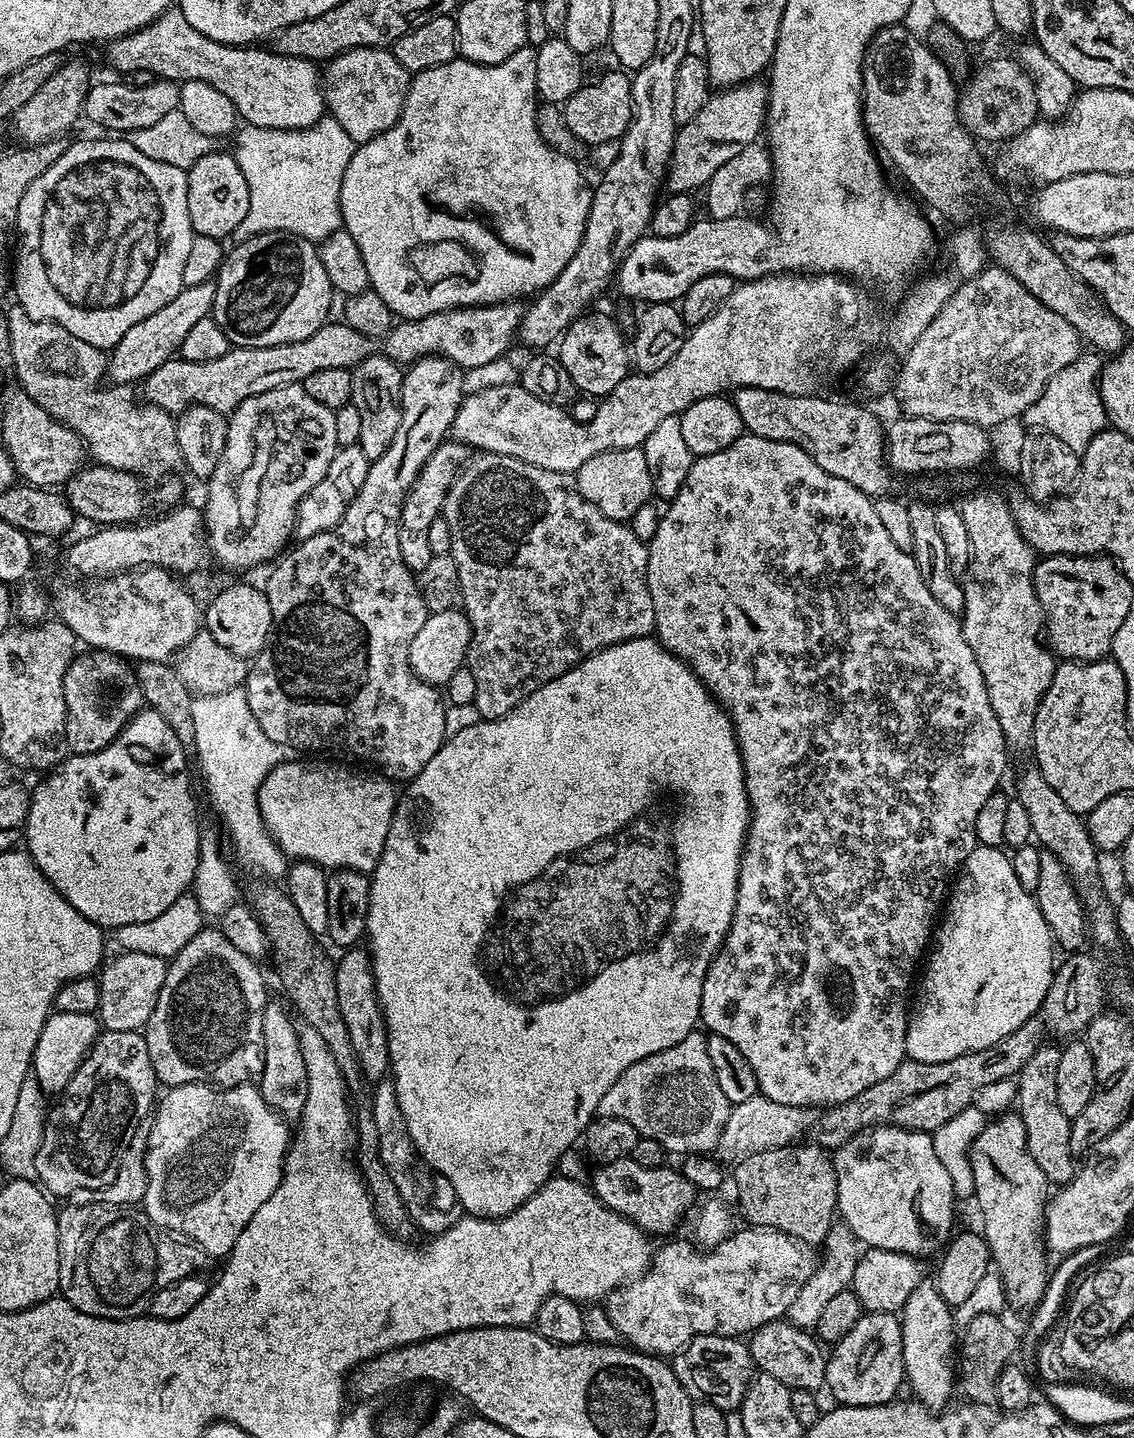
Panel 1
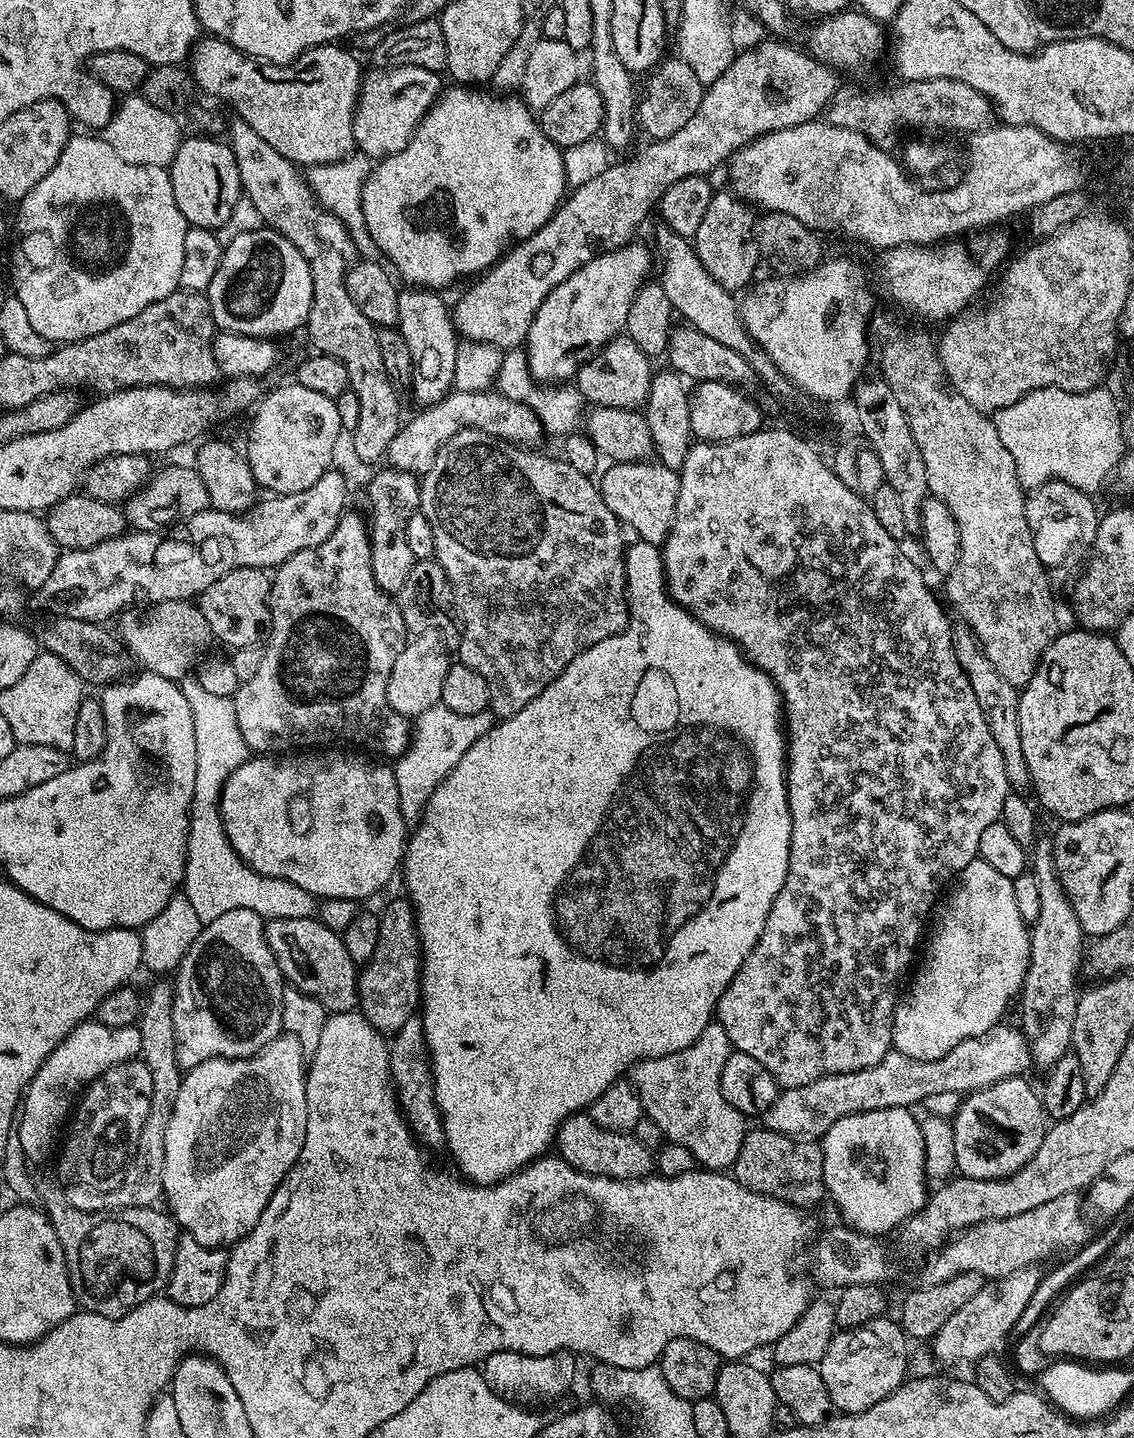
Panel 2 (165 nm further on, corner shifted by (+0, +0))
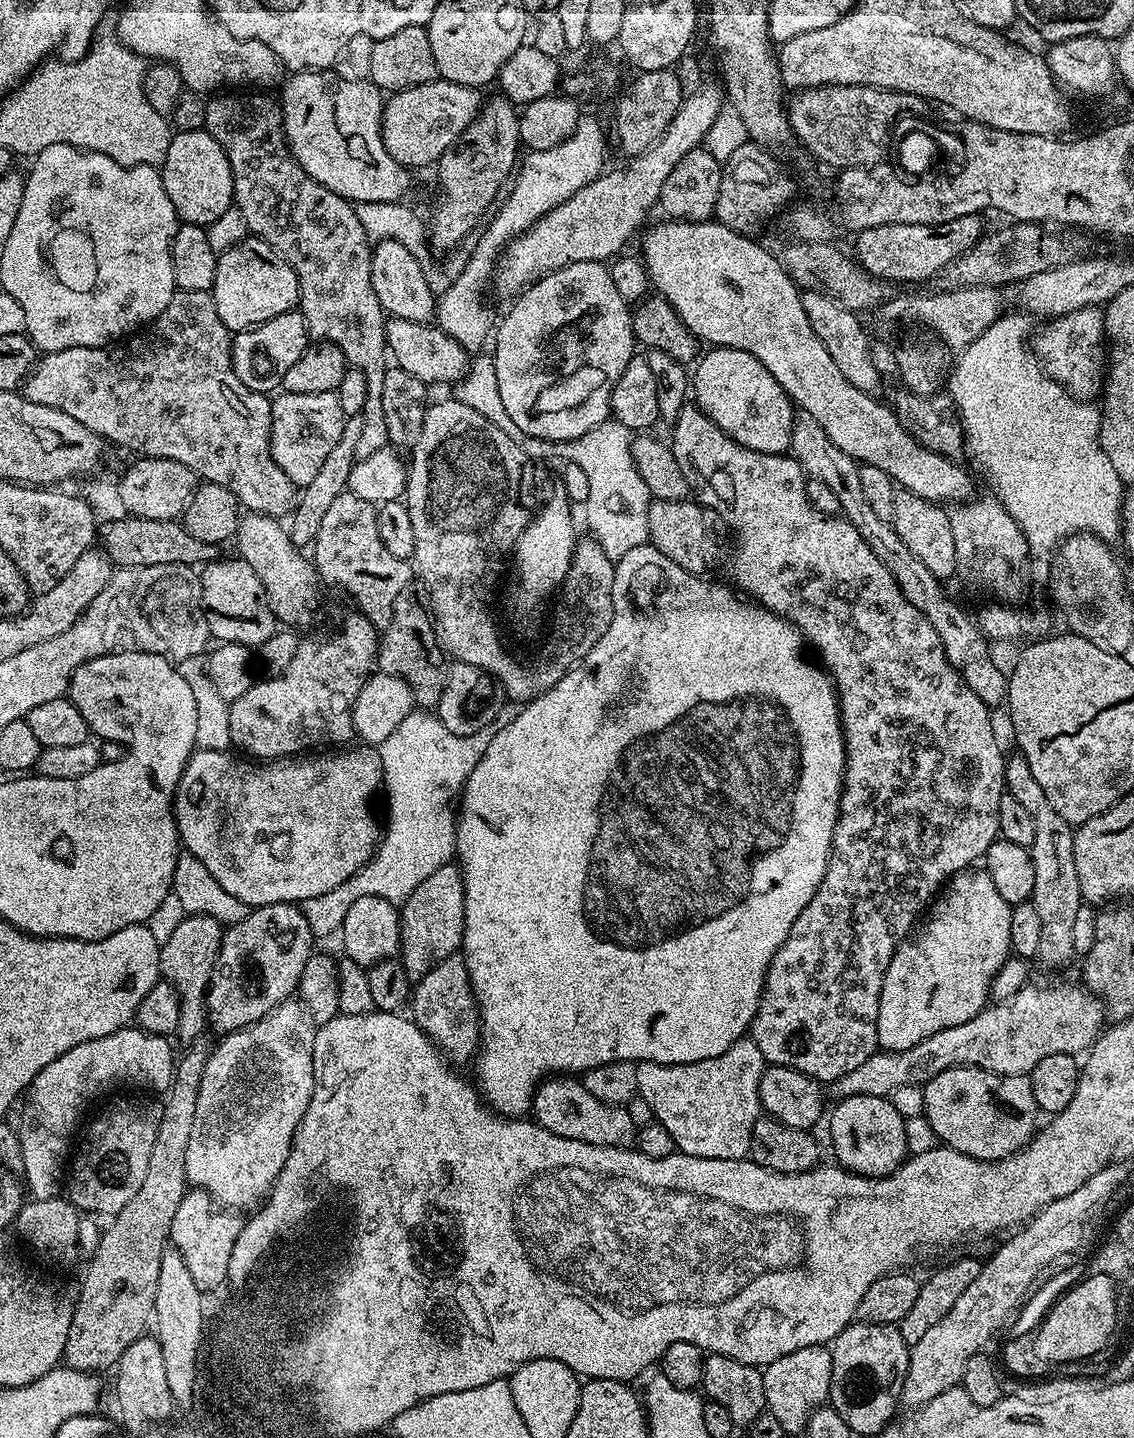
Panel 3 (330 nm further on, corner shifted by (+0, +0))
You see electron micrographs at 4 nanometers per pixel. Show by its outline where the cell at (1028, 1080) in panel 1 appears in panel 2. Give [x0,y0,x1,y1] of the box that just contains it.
[1018,839,1086,1070]

